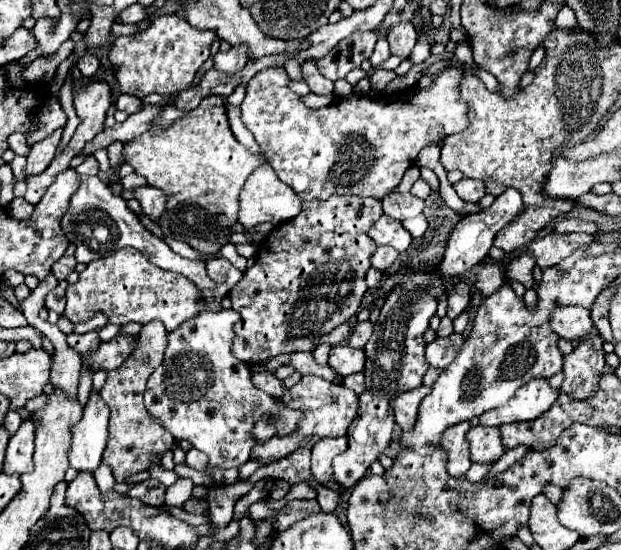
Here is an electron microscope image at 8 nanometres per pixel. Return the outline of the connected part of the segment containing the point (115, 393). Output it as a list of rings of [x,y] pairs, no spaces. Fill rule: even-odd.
[[[150,322],[142,326],[142,332],[138,336],[138,348],[134,356],[130,356],[120,368],[114,372],[108,372],[106,384],[100,390],[100,396],[110,408],[110,424],[108,424],[108,444],[104,450],[104,462],[112,466],[116,482],[124,482],[128,476],[134,476],[138,472],[148,472],[154,464],[160,464],[160,458],[164,452],[168,452],[174,444],[174,436],[170,436],[168,430],[160,426],[158,420],[154,420],[144,406],[144,388],[146,380],[154,372],[154,368],[160,366],[164,358],[164,348],[168,342],[168,332],[162,322]],[[152,456],[158,456],[158,462],[152,460]]]

